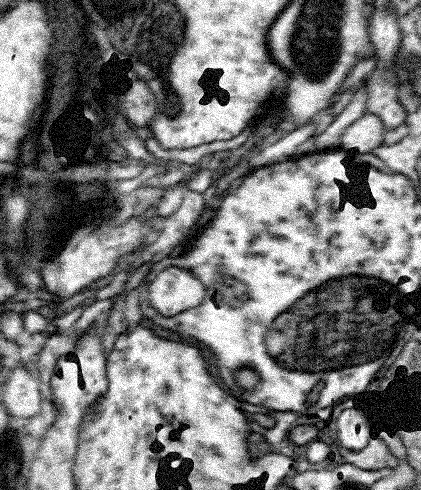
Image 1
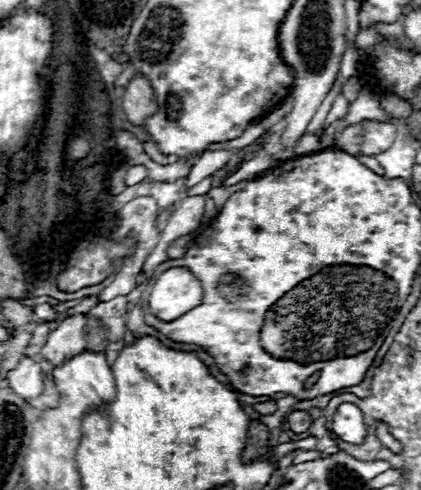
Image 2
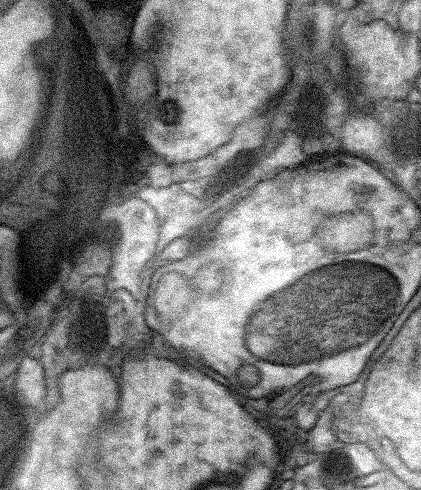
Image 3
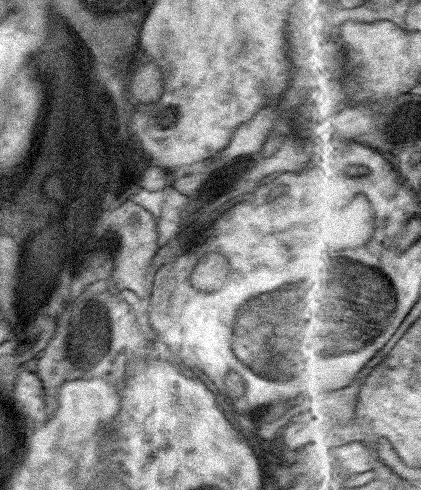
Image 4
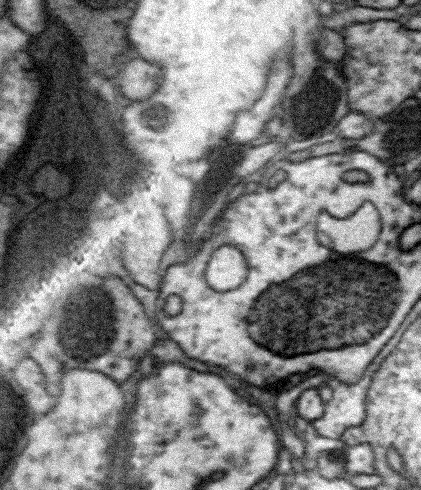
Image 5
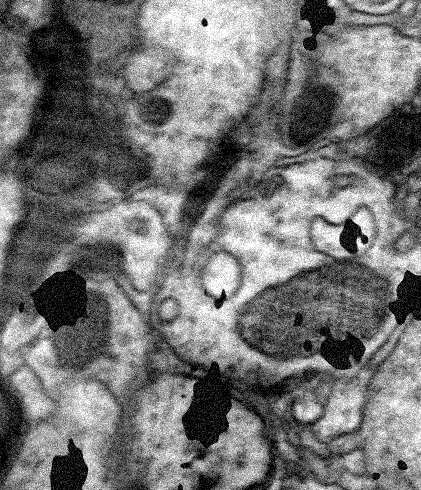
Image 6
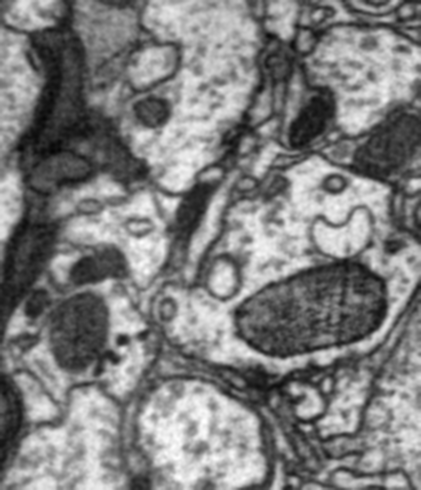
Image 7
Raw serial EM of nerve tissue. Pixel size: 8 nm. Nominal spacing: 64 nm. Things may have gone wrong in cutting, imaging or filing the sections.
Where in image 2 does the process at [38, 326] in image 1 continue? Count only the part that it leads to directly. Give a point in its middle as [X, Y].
[45, 313]

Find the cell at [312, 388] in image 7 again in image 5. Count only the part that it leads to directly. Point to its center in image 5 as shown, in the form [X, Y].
[311, 407]

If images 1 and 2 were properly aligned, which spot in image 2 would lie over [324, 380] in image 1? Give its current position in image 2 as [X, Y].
[321, 370]

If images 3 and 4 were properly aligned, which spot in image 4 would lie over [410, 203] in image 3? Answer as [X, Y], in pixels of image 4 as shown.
[406, 185]

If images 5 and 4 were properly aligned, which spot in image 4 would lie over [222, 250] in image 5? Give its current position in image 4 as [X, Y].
[208, 255]

